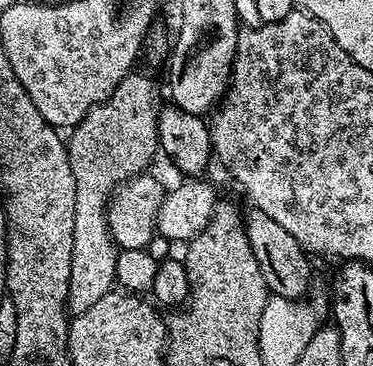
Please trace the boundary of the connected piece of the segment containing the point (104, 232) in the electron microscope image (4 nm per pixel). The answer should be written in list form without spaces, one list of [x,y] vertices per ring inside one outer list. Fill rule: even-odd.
[[[132,72],[123,77],[121,84],[112,92],[110,98],[97,104],[73,127],[70,131],[71,139],[69,137],[66,139],[69,168],[73,168],[73,184],[77,184],[77,208],[73,216],[73,260],[69,268],[69,296],[67,297],[67,309],[72,315],[93,308],[93,304],[97,304],[101,296],[112,293],[116,285],[117,247],[107,227],[107,203],[110,202],[117,186],[144,173],[150,167],[147,165],[154,160],[155,154],[157,158],[159,150],[157,120],[160,109],[159,90],[155,87],[154,80],[147,74]]]

